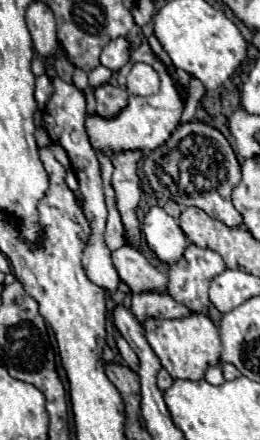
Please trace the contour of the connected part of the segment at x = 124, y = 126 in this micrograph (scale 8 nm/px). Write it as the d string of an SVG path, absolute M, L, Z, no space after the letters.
M144 40L140 42L140 46L136 50L132 50L128 64L118 70L118 86L126 88L126 74L130 72L132 64L136 62L144 62L150 64L158 74L160 74L160 90L158 94L152 96L128 96L128 104L112 118L102 118L100 114L88 114L86 116L86 132L90 138L90 144L96 152L106 154L108 158L112 158L114 154L120 154L122 150L138 150L138 152L152 152L154 148L162 146L170 134L176 130L176 126L180 124L182 112L184 112L184 92L182 88L174 82L170 70L160 62L160 58L152 52L150 44Z

